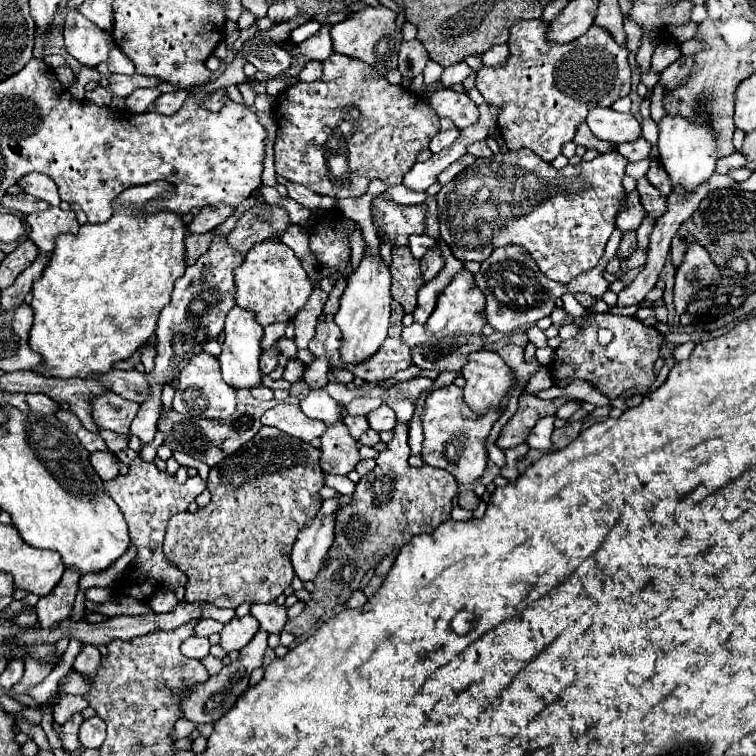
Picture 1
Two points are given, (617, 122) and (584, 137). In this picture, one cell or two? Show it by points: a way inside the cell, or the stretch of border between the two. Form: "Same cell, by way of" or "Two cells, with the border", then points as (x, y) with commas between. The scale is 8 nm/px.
Two cells, with the border (585, 122), (587, 122), (589, 129), (591, 129), (593, 135), (595, 135), (597, 139), (601, 139), (601, 141), (612, 143), (615, 147)

